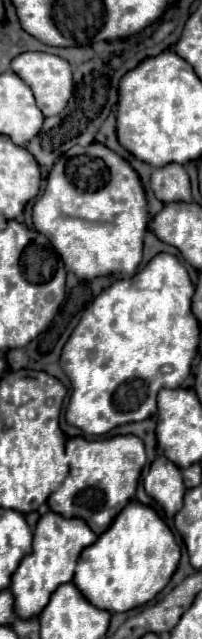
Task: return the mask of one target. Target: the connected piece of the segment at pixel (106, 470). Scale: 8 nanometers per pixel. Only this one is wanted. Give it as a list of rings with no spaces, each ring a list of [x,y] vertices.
[[[114,436],[102,440],[70,438],[66,454],[70,458],[70,474],[60,490],[48,498],[48,508],[64,518],[84,520],[100,536],[136,494],[138,478],[146,464],[144,442],[136,436]]]

